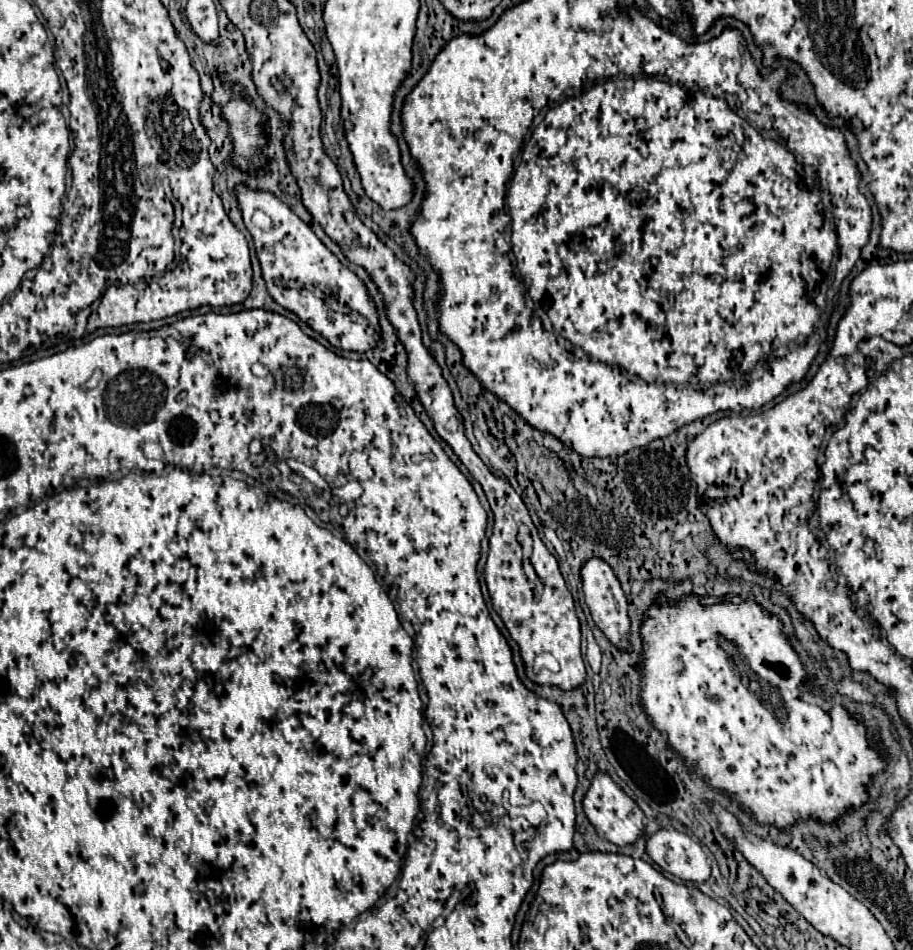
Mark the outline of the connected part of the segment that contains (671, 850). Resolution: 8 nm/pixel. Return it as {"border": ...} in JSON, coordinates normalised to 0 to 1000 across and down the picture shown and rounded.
{"border":[[[722,873],[711,881],[709,898],[726,917],[748,927],[768,929],[779,921],[774,900],[768,889],[739,873]]]}

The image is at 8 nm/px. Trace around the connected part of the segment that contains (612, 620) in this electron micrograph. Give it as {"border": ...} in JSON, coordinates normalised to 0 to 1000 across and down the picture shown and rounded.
{"border":[[[647,586],[645,591],[641,591],[641,595],[636,597],[636,612],[639,612],[639,624],[641,624],[641,635],[647,643],[647,649],[652,654],[652,658],[663,666],[663,671],[682,683],[689,683],[689,647],[687,647],[687,631],[685,624],[680,620],[678,609],[674,607],[671,599],[667,597],[667,593],[663,593],[656,586]]]}

